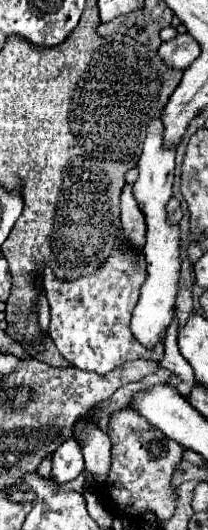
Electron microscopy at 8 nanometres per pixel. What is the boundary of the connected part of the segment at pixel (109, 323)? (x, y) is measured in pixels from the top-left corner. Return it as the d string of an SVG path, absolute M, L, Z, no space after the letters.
M118 238L112 254L90 274L78 280L60 280L52 274L52 268L44 266L44 290L50 304L50 338L54 340L58 352L76 368L90 370L96 374L108 374L110 370L122 366L126 360L156 360L164 358L164 342L146 350L130 330L132 310L136 298L140 296L140 286L146 278L144 252L136 262L120 250L124 244Z

